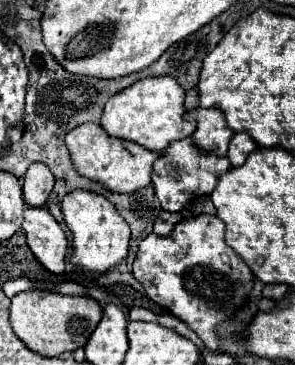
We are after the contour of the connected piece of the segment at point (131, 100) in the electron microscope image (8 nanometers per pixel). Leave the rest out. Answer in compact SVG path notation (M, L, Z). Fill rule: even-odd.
M172 76L160 78L144 78L130 88L124 88L120 94L112 96L100 120L100 126L108 136L136 142L156 154L162 154L172 142L184 140L192 134L196 124L192 120L184 120L184 90Z

